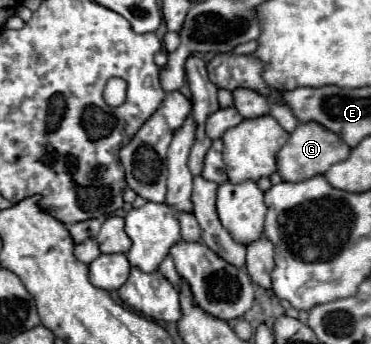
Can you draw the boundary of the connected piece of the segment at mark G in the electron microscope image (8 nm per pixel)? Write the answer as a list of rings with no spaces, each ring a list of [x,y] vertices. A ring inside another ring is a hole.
[[[303,122],[289,136],[287,144],[277,154],[277,172],[283,182],[303,182],[305,178],[313,178],[317,174],[325,174],[329,166],[343,162],[349,158],[351,148],[333,132],[325,130],[317,122]]]

